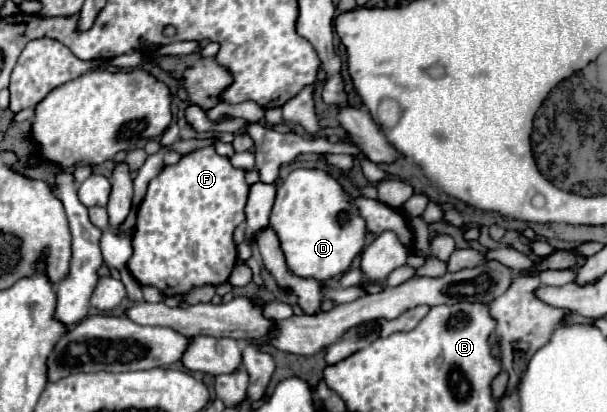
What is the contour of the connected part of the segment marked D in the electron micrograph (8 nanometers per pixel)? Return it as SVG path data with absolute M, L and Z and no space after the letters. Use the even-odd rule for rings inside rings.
M303 168L293 170L293 172L287 176L287 180L281 182L281 184L277 186L277 198L275 198L275 204L273 204L273 210L271 210L271 220L269 220L269 224L271 224L271 228L273 228L273 230L277 232L277 236L279 236L279 242L281 242L281 250L283 250L283 254L285 254L287 268L289 268L295 276L301 276L301 278L315 278L317 282L327 282L327 280L331 280L331 278L335 278L335 276L341 276L345 270L349 270L353 258L363 250L365 232L367 232L367 230L365 230L365 220L359 216L359 210L347 200L343 188L341 188L327 172L323 172L323 170L303 170Z

